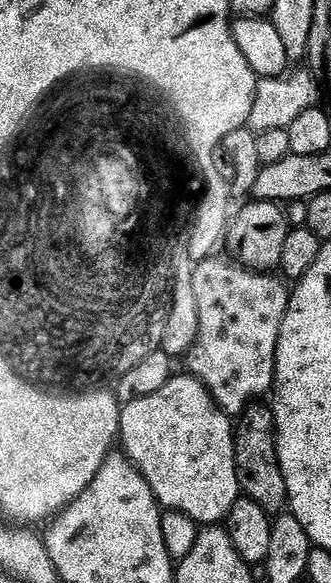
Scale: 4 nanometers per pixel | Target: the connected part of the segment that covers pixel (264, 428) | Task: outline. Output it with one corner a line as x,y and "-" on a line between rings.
252,403
246,408
234,425
234,454
236,475
241,496
252,499
271,515
278,515
287,508
284,471
278,458
278,432
274,426
273,408
266,403

